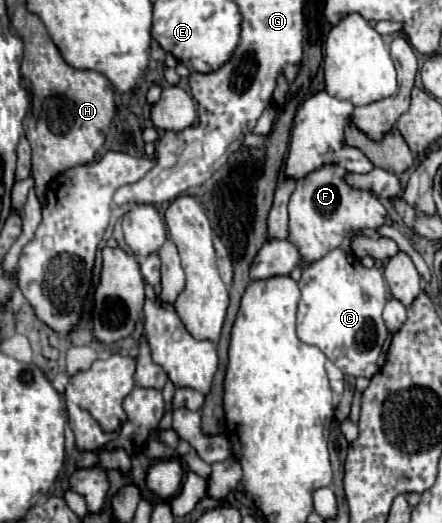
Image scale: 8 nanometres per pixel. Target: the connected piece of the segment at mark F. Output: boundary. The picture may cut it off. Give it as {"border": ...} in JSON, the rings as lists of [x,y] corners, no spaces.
{"border":[[[324,165],[322,169],[308,173],[298,179],[298,187],[290,197],[290,241],[298,245],[304,261],[316,261],[328,251],[342,245],[346,237],[358,233],[366,227],[384,225],[384,205],[366,191],[356,191],[344,181],[346,169],[338,165]]]}

